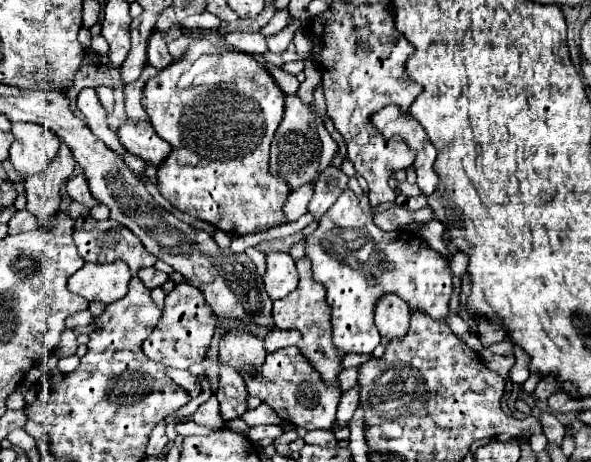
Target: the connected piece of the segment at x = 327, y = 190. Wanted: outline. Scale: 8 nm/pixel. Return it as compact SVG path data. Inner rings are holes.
M330 165L314 183L314 197L308 203L308 213L314 215L314 221L318 221L330 209L330 205L338 199L338 195L346 187L348 187L348 177L342 173L342 169Z

